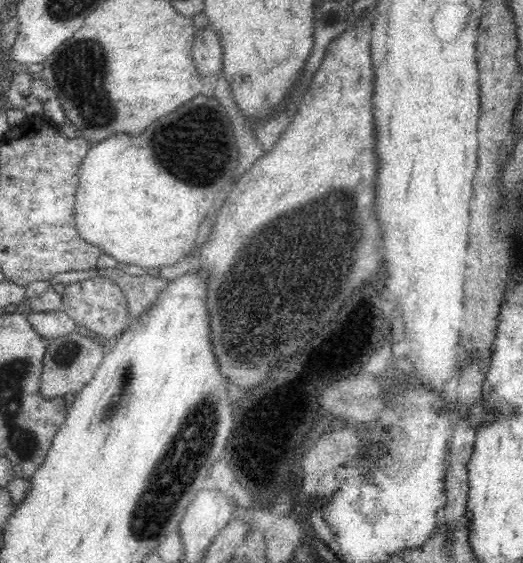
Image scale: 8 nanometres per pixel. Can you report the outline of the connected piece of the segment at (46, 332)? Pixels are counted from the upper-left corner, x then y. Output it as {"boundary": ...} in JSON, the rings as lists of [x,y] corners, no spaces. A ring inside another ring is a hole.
{"boundary":[[[62,310],[46,313],[31,311],[27,320],[30,327],[48,342],[75,332],[75,323]]]}

